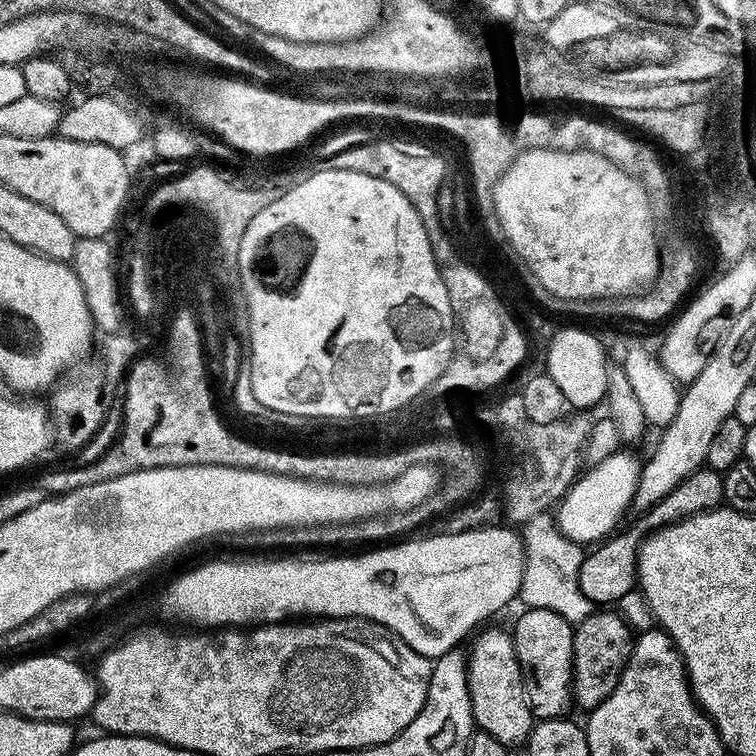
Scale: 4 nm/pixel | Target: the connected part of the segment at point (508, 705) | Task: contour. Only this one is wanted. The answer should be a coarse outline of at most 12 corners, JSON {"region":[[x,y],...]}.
{"region":[[513,633],[466,652],[476,728],[527,745],[534,717]]}

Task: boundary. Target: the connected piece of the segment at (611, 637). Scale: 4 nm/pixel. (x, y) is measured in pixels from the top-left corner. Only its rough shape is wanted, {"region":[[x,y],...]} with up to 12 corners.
{"region":[[594,610],[572,633],[575,707],[618,686],[634,629]]}

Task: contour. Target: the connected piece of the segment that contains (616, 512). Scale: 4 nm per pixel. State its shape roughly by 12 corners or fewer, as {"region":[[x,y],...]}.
{"region":[[626,452],[577,477],[554,514],[581,544],[611,535],[642,468]]}

